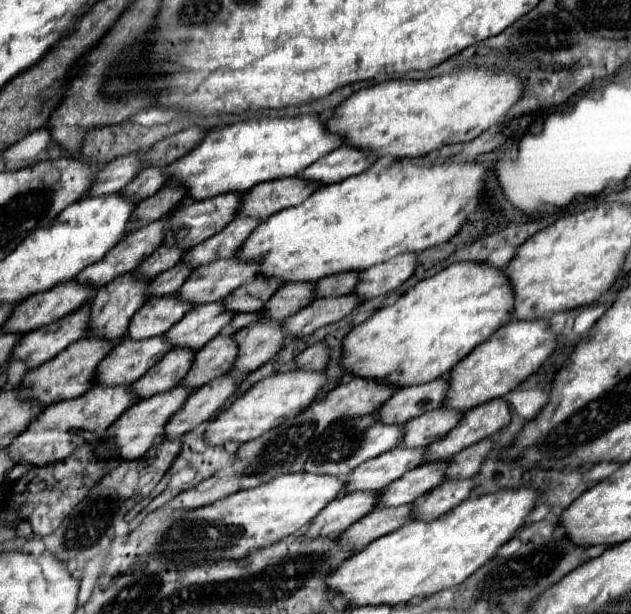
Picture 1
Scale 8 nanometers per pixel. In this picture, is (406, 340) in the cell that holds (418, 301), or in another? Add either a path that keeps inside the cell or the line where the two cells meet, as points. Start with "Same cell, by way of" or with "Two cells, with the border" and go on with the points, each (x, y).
Same cell, by way of (410, 343)

